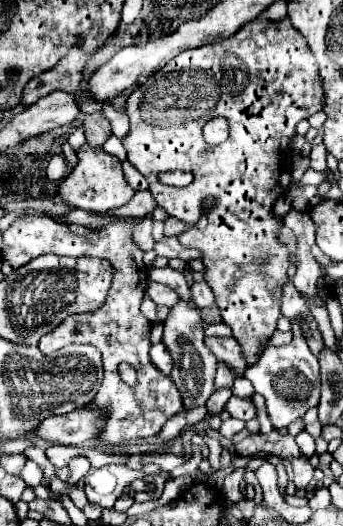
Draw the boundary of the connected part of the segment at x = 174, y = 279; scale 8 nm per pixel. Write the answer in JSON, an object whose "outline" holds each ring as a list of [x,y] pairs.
{"outline":[[[171,267],[151,269],[151,271],[149,271],[149,279],[151,279],[151,281],[157,281],[157,283],[163,283],[163,285],[167,285],[167,287],[171,287],[171,289],[179,295],[179,299],[185,299],[187,303],[193,301],[191,291],[189,291],[189,283],[185,281],[183,273],[175,271],[175,269],[171,269]]]}

